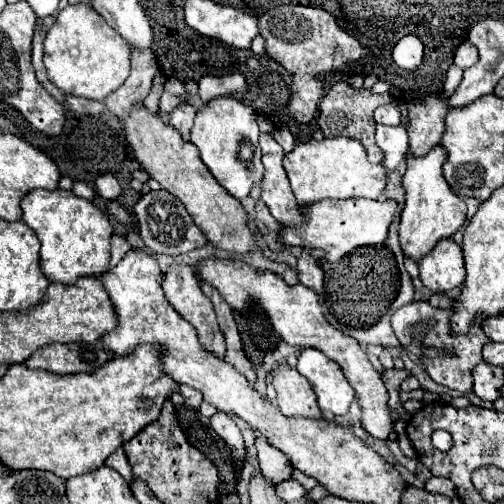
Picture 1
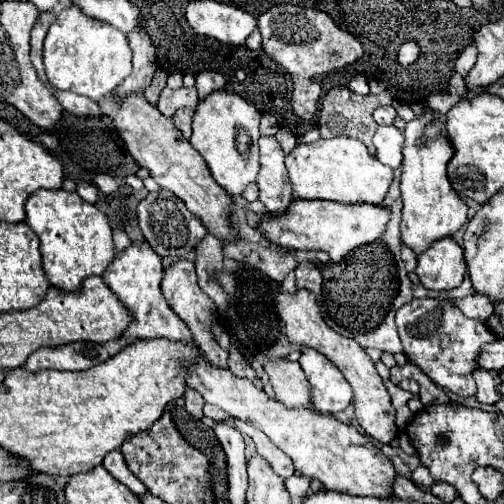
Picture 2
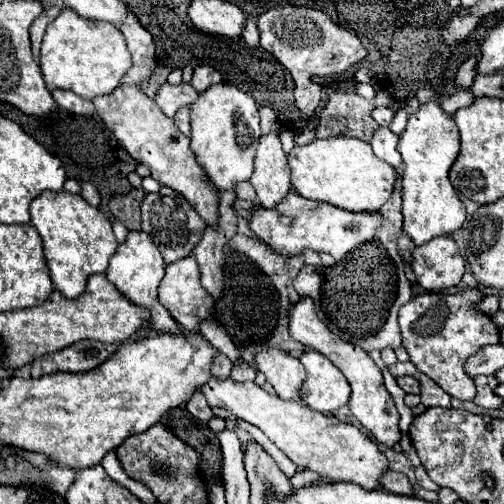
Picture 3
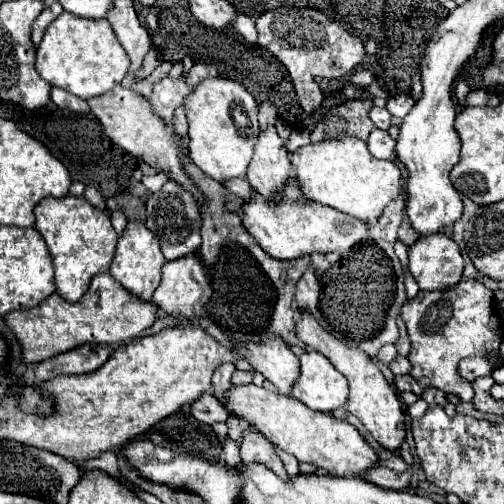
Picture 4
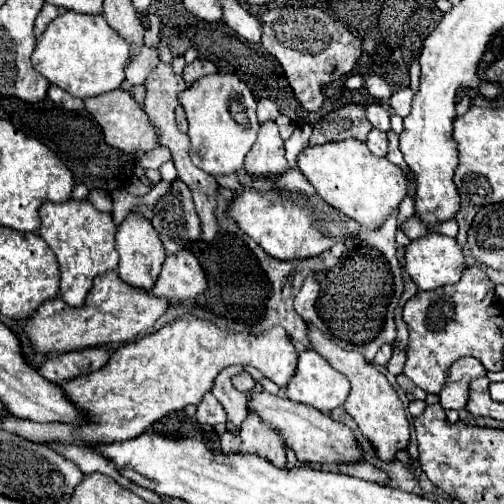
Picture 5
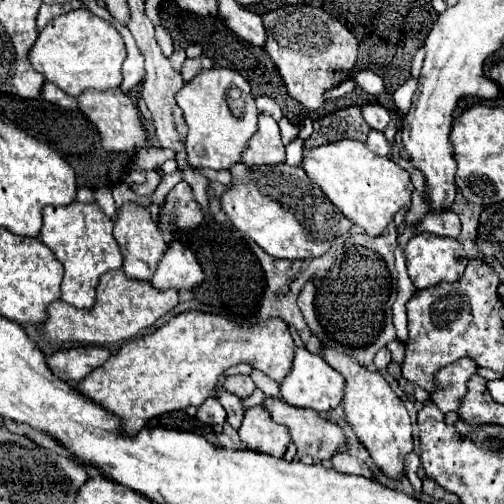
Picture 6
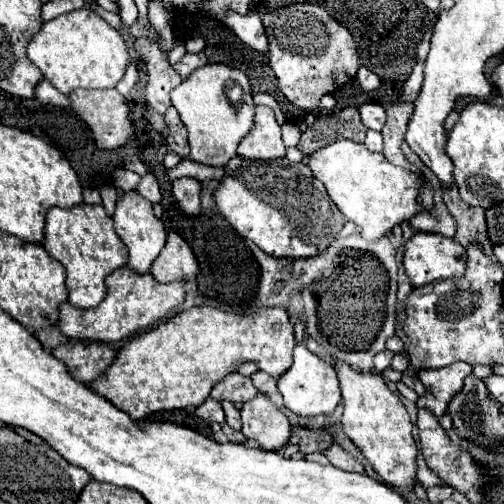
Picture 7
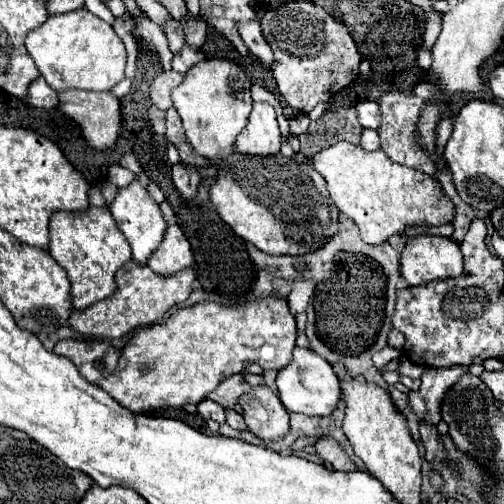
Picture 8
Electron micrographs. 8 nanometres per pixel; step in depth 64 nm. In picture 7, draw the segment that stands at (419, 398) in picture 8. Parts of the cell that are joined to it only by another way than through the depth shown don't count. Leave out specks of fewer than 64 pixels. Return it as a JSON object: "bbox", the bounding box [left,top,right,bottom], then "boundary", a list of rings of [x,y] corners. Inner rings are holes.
{"bbox":[416,362,472,418],"boundary":[[[456,362],[434,372],[424,372],[424,376],[420,376],[420,382],[426,386],[432,398],[430,402],[424,402],[424,398],[418,398],[416,406],[430,408],[440,418],[442,414],[446,414],[448,402],[452,400],[452,396],[456,396],[462,390],[464,378],[470,374],[472,374],[472,366],[466,362]]]}

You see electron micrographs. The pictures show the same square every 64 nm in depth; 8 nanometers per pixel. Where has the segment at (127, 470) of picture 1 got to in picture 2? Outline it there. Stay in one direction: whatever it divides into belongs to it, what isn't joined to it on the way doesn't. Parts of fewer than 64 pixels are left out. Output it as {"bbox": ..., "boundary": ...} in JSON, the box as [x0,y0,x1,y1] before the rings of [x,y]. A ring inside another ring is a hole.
{"bbox":[102,450,146,494],"boundary":[[[112,450],[112,452],[104,458],[102,464],[108,468],[108,472],[112,472],[112,476],[116,476],[116,480],[120,480],[124,486],[128,486],[134,494],[144,494],[144,492],[146,492],[144,484],[142,484],[132,472],[128,472],[128,466],[126,466],[124,456],[122,456],[120,450]]]}

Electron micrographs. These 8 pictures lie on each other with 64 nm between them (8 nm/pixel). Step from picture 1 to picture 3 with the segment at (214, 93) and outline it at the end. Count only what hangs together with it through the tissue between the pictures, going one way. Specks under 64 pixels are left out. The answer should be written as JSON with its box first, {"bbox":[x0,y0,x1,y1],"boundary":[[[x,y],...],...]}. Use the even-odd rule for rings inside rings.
{"bbox":[190,66,222,92],"boundary":[[[198,66],[198,68],[194,70],[194,78],[192,78],[190,84],[192,84],[198,92],[204,92],[204,90],[208,90],[212,84],[220,84],[220,82],[222,82],[220,72],[212,70],[210,66]]]}

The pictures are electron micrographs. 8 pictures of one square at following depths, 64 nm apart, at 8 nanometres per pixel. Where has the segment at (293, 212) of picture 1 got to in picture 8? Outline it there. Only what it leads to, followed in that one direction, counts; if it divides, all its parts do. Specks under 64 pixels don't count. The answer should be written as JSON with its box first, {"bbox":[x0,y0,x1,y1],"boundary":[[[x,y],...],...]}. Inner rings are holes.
{"bbox":[236,104,282,156],"boundary":[[[254,104],[248,126],[236,138],[240,152],[250,156],[274,156],[280,152],[282,134],[276,122],[276,112],[270,104]]]}

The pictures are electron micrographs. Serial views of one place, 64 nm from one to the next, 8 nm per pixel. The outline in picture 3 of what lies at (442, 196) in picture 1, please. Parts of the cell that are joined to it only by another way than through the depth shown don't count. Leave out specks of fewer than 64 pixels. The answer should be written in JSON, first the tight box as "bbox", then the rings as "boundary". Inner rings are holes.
{"bbox":[398,102,466,246],"boundary":[[[438,102],[422,104],[418,114],[410,114],[406,130],[400,134],[398,152],[406,166],[402,174],[402,230],[416,246],[430,242],[436,236],[452,234],[466,220],[464,204],[448,180],[448,170],[452,160],[456,160],[458,150],[458,132],[452,124],[452,116],[444,114]]]}

